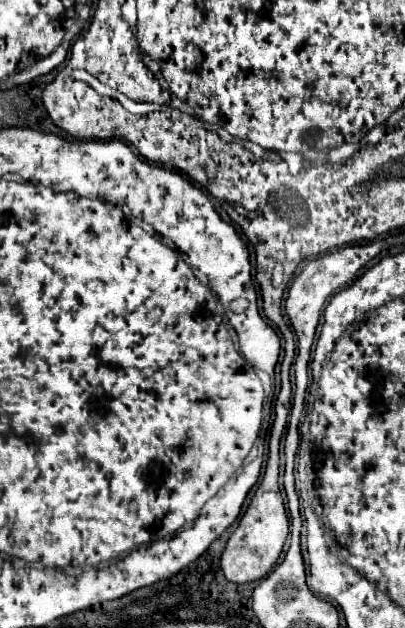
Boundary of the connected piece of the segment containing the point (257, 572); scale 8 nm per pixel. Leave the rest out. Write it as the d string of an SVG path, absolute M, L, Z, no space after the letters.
M275 407L275 421L273 421L271 435L269 435L269 459L267 459L263 481L257 487L257 491L249 503L249 509L241 517L235 533L229 537L227 547L221 555L221 569L223 569L225 577L233 583L251 583L251 581L263 579L277 563L277 559L283 551L287 533L289 533L289 521L285 517L283 497L279 493L279 483L277 483L279 443L281 443L285 425L287 425L287 415L289 415L289 407Z

